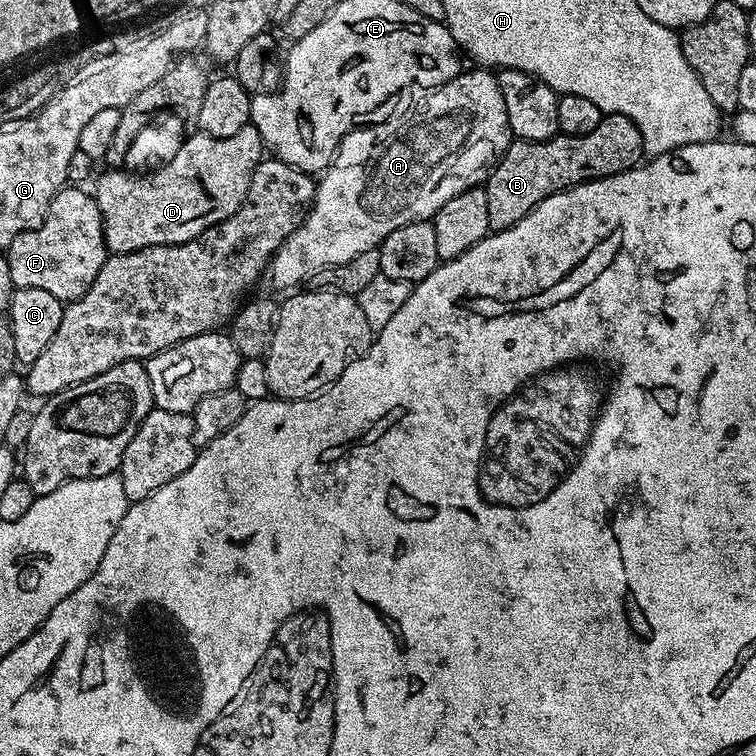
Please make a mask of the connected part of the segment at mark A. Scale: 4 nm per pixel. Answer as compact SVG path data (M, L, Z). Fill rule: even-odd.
M480 66L473 67L473 69L473 72L462 70L450 82L441 84L439 88L431 89L425 95L428 97L397 126L396 132L388 132L385 136L378 137L373 144L368 144L369 129L361 126L353 128L351 132L348 132L341 138L340 145L336 147L336 157L319 177L316 186L316 198L313 200L311 208L308 209L307 216L305 216L303 222L298 226L298 230L294 230L294 234L290 234L290 238L286 238L284 245L276 251L275 256L272 258L270 276L272 272L272 284L274 287L293 287L292 289L295 289L297 286L300 286L295 286L295 284L300 284L303 280L307 281L312 275L320 271L321 268L332 268L335 264L345 264L346 262L350 262L350 258L358 258L358 254L362 254L366 250L379 248L380 243L386 238L386 234L390 234L390 230L398 230L398 226L406 226L410 222L431 220L438 210L442 210L442 206L446 206L446 202L450 202L450 198L454 198L471 188L481 187L487 181L489 172L498 163L514 137L510 130L510 122L506 116L506 102L495 75Z

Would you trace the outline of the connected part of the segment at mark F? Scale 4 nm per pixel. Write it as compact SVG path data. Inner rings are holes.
M80 186L61 188L60 193L50 202L42 226L18 234L18 238L14 238L14 242L8 245L6 255L10 266L10 278L16 288L46 290L50 294L54 294L54 298L65 302L82 298L82 294L86 294L86 290L90 290L94 278L98 278L98 270L102 270L110 253L104 242L104 227L95 195L91 191L83 192L84 190Z

